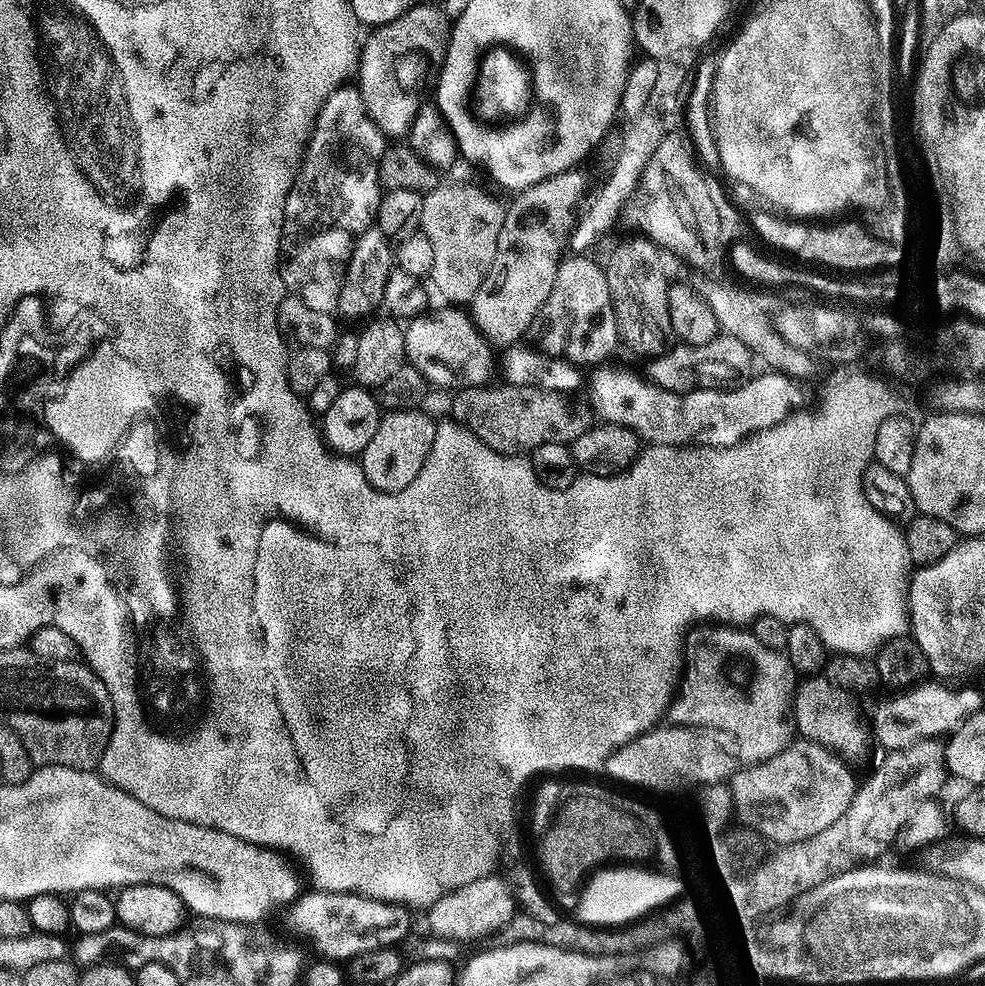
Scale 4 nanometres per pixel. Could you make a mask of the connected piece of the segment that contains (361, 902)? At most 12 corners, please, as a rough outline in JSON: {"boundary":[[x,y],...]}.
{"boundary":[[308,890],[288,928],[325,960],[396,946],[409,909],[357,892]]}

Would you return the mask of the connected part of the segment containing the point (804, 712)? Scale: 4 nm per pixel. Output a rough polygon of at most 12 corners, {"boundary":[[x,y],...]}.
{"boundary":[[822,674],[799,681],[794,728],[845,761],[874,732],[855,695]]}

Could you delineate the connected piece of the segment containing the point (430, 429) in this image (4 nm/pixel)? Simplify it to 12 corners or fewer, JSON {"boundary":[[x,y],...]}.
{"boundary":[[381,415],[358,459],[370,486],[398,494],[418,478],[437,421]]}

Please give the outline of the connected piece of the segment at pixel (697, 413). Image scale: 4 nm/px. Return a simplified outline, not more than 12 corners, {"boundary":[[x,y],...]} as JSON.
{"boundary":[[596,366],[587,403],[649,445],[729,448],[785,420],[801,385],[668,392]]}

